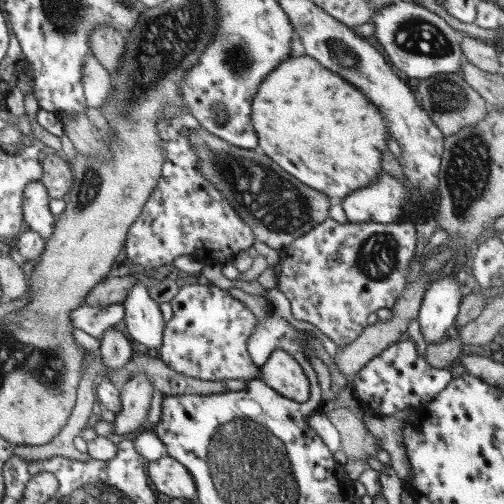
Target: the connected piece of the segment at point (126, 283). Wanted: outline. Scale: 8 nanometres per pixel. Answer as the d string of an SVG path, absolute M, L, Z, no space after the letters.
M131 275L121 278L109 277L90 293L87 303L89 306L122 304L127 299L130 288L137 285L137 281Z

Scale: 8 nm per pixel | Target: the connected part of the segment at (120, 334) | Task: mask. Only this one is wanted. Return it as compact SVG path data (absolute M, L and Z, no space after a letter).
M124 323L111 325L102 337L100 346L103 364L110 368L125 367L133 356L132 338L125 331Z

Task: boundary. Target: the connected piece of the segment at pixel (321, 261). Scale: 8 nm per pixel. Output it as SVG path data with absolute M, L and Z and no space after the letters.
M327 218L311 228L306 236L283 247L279 252L277 288L289 300L292 316L296 320L311 323L321 334L332 340L335 346L347 346L362 334L367 314L381 308L391 309L396 304L405 288L408 264L414 257L415 244L413 221L405 220L393 224L378 224L373 221L338 224L338 221Z

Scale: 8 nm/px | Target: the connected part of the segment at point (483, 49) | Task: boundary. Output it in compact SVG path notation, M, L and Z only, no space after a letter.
M466 35L460 39L460 49L464 60L469 61L473 66L489 73L502 72L493 43Z

